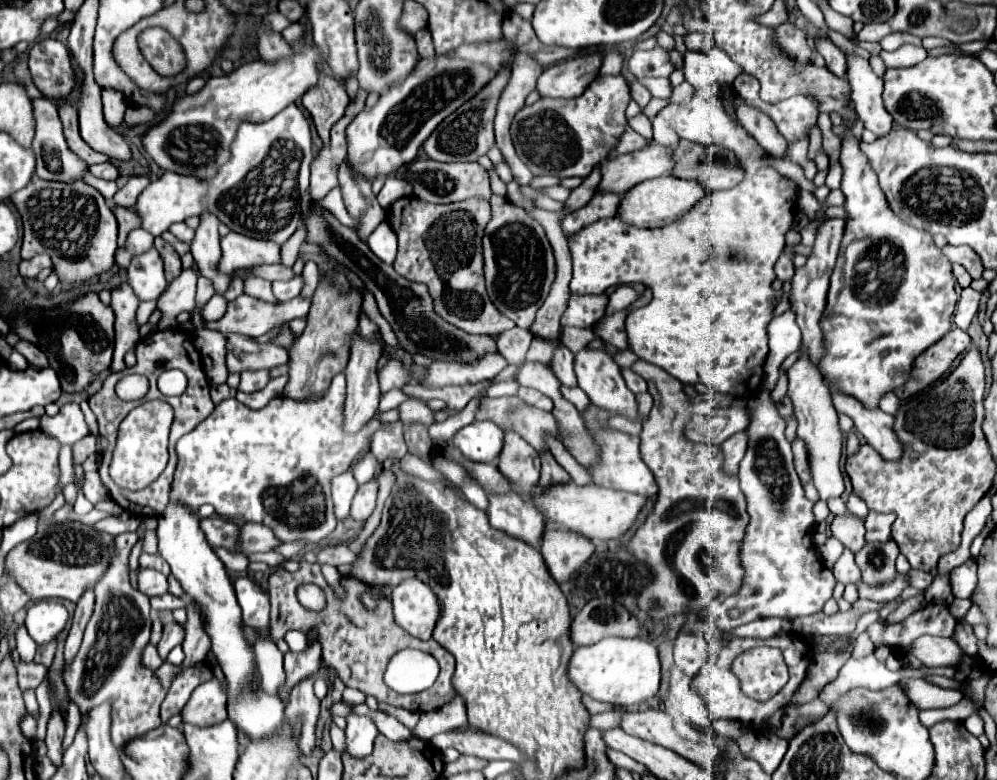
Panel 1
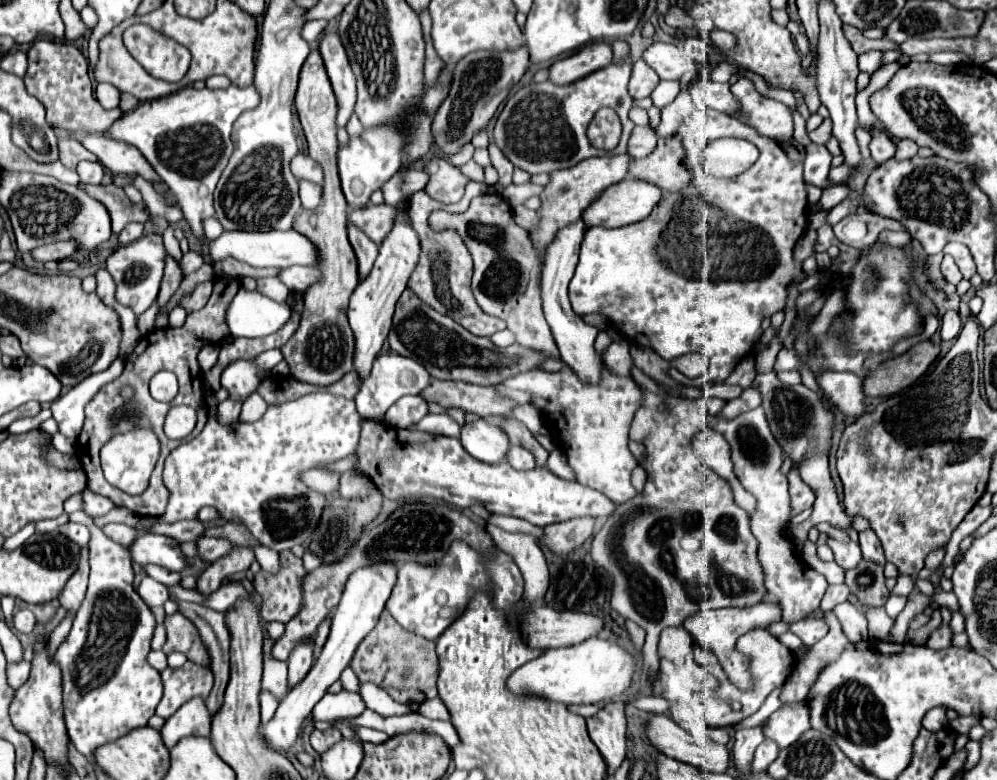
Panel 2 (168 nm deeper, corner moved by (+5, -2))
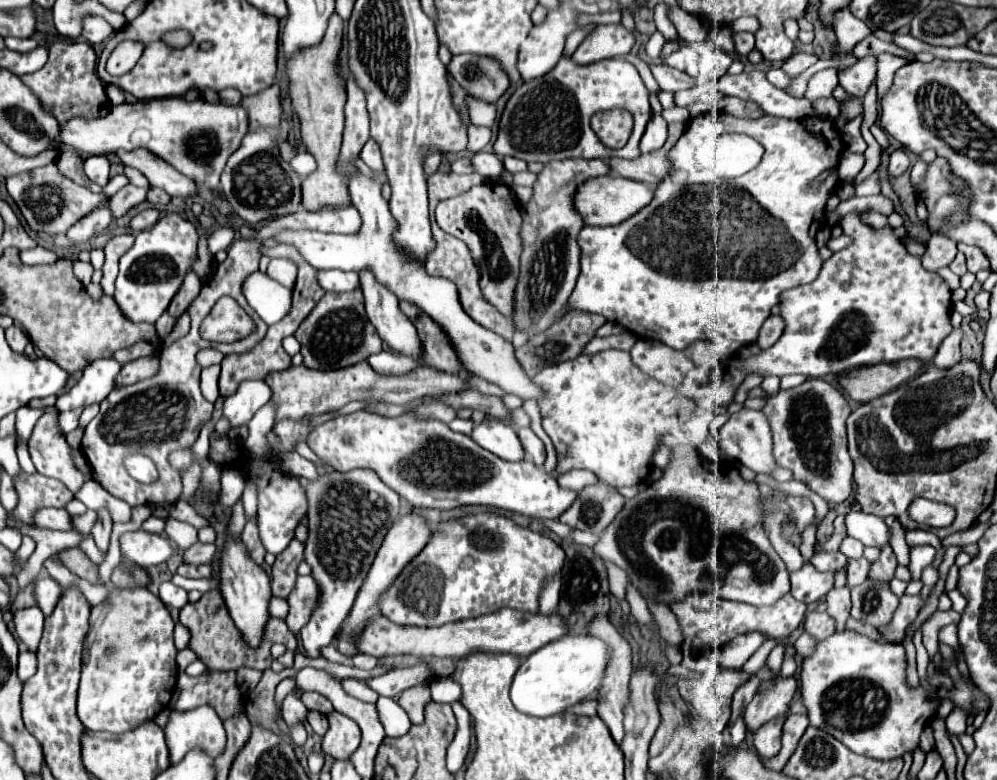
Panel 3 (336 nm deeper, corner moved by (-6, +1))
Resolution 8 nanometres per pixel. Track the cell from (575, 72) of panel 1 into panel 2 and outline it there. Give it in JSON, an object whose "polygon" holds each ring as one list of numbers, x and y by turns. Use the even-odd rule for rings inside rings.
{"polygon":[[593,42,583,46,577,54,557,60,549,66,549,82,557,86,569,86,591,72,611,62,611,46,607,42]]}

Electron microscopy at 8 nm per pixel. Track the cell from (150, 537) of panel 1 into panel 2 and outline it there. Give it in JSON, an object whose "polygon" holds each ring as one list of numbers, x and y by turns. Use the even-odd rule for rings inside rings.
{"polygon":[[107,524,107,526,103,528,103,532,105,532,109,538,113,538,115,542,125,544,127,548,133,544,133,540,135,540,137,534,139,534,135,528,125,526,125,524]]}

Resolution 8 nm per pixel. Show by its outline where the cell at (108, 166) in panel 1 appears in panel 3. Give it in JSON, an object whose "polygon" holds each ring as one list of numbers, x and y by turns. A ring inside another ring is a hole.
{"polygon":[[92,155,84,159,84,173,90,181,98,183,100,187,104,187,108,183,108,173,110,173,110,163,106,159,106,155]]}

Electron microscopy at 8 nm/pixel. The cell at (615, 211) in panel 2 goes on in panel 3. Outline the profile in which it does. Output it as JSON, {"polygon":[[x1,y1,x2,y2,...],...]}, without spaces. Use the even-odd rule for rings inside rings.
{"polygon":[[618,175,608,177,592,177,592,181,586,181,576,189,576,197,572,199,576,205,576,211,584,217,586,225,618,225,624,219,632,217,636,211,640,211,644,205,652,201,654,185,638,183,632,179,624,179]]}

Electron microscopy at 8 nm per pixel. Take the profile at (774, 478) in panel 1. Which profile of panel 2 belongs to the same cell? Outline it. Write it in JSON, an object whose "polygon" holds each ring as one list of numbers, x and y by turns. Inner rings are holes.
{"polygon":[[763,406,749,410,735,420,719,420,709,416,707,426,721,432,731,444,731,460,735,466,735,476,747,492,757,498,755,512,751,514,751,532,759,542,757,560,765,572,765,596,761,602,769,602,781,608,781,620,797,622,819,608,819,602,827,590,827,580,813,568,805,564,799,552,793,548,791,540,785,536,785,524,791,522,793,510,789,502,787,476,781,472,783,452,771,434]]}

